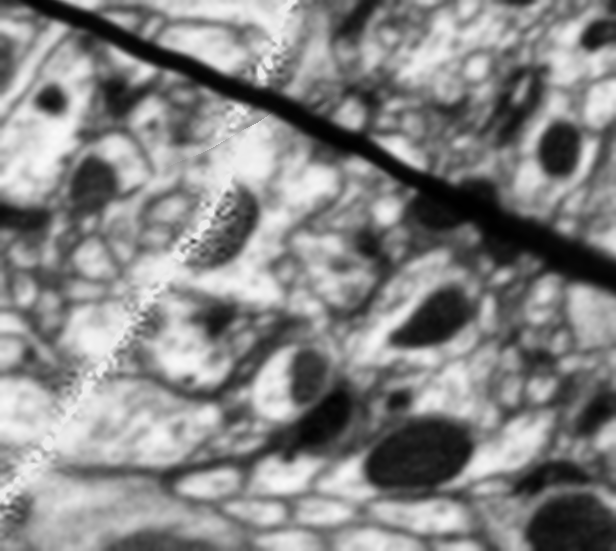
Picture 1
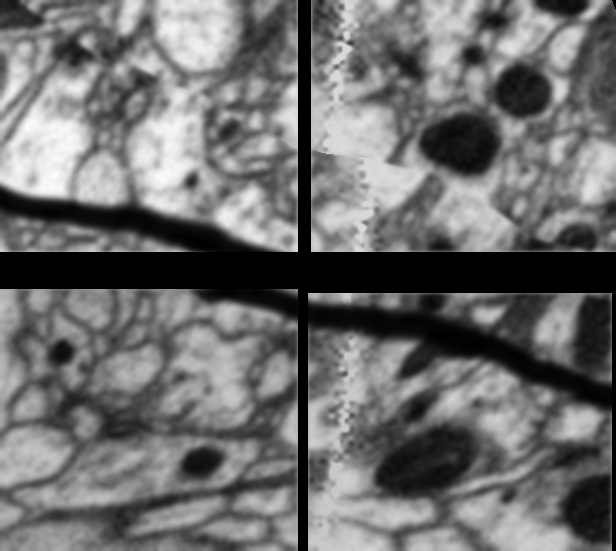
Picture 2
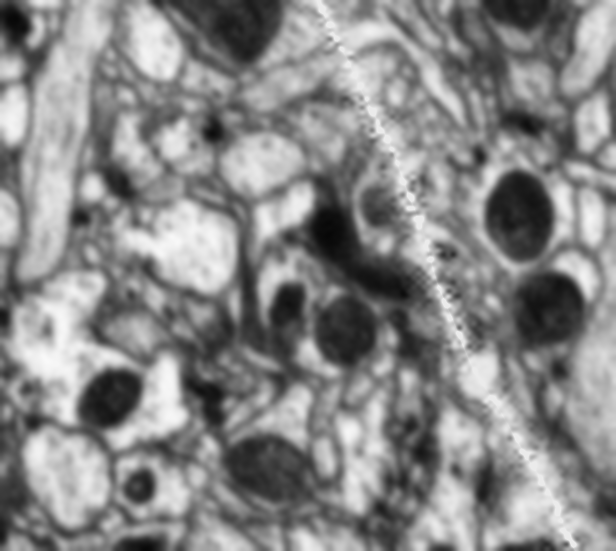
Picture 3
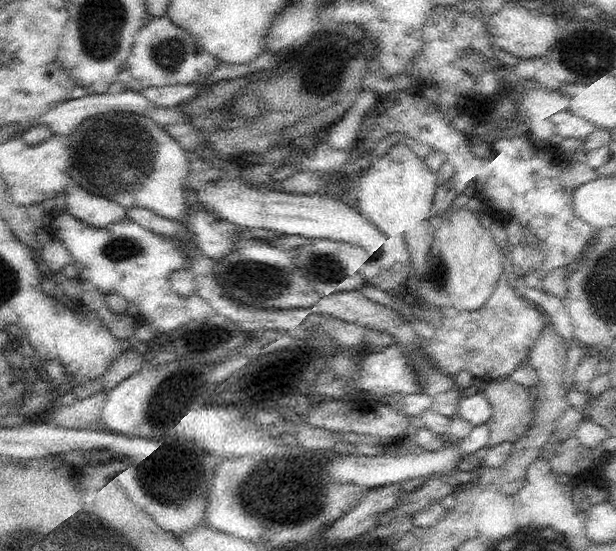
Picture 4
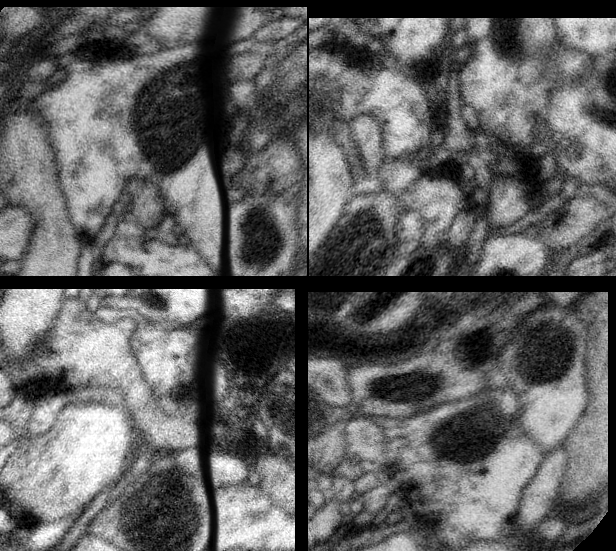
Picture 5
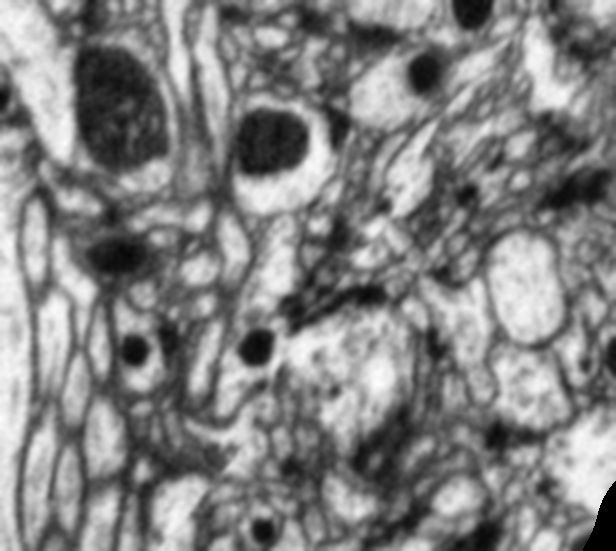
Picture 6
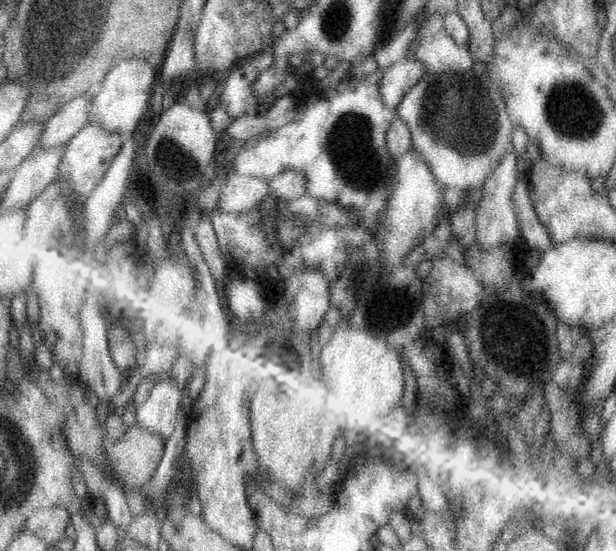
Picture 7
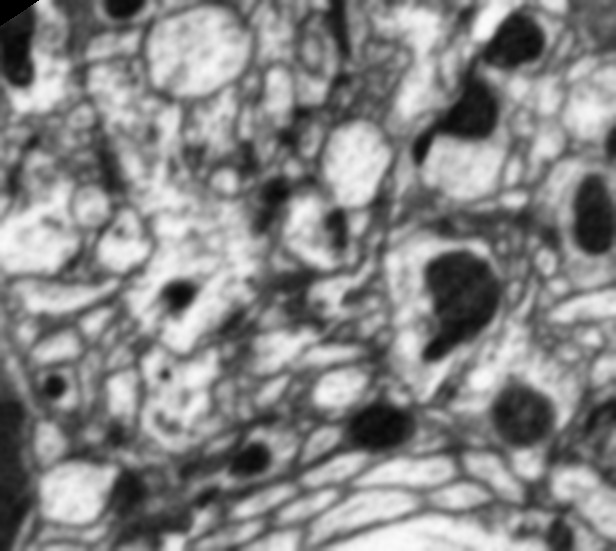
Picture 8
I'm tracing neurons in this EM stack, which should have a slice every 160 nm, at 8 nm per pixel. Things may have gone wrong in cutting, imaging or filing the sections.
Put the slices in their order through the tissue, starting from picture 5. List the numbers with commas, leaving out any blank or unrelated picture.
5, 3, 4, 7, 1, 2, 8, 6

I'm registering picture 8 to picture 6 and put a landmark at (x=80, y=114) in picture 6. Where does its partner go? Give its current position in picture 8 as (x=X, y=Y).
(x=522, y=447)

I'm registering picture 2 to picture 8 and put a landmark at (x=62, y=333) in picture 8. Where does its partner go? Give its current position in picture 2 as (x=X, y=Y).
(x=88, y=294)

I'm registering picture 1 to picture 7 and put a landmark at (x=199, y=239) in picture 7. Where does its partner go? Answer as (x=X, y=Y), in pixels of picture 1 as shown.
(x=360, y=319)

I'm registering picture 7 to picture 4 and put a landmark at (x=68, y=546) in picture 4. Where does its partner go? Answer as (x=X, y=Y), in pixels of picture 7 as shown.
(x=43, y=17)

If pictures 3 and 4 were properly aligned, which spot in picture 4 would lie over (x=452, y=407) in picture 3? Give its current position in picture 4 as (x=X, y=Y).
(x=112, y=360)

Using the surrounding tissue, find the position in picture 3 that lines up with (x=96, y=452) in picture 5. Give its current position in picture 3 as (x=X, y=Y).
(x=170, y=64)

